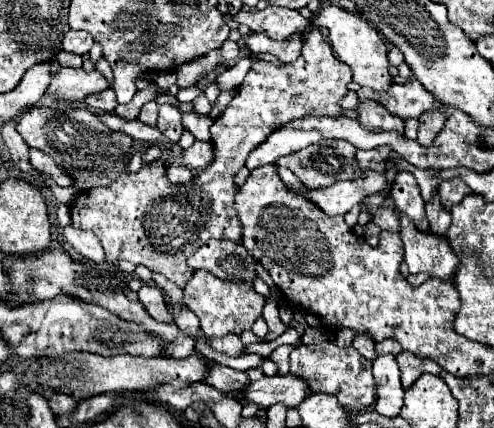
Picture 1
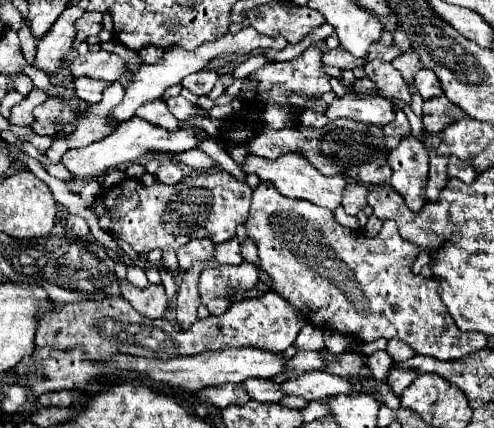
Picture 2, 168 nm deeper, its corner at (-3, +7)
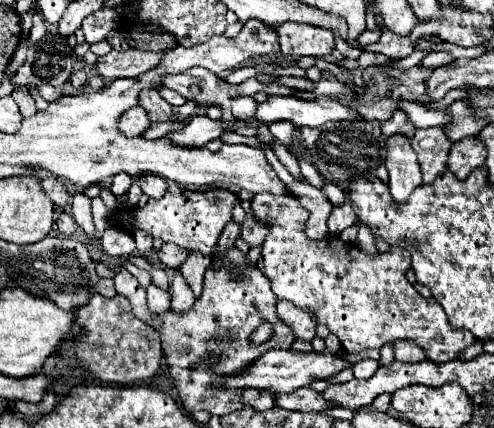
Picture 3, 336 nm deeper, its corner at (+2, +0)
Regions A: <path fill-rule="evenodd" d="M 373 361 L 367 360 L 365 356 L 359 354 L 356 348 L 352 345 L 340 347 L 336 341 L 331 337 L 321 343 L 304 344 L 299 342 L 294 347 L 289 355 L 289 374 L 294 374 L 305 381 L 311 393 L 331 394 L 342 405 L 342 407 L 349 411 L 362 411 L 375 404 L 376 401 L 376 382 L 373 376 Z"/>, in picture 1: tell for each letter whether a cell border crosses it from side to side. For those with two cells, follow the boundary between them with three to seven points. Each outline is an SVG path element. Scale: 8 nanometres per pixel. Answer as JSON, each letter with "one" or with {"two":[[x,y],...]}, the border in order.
{"A":"one"}

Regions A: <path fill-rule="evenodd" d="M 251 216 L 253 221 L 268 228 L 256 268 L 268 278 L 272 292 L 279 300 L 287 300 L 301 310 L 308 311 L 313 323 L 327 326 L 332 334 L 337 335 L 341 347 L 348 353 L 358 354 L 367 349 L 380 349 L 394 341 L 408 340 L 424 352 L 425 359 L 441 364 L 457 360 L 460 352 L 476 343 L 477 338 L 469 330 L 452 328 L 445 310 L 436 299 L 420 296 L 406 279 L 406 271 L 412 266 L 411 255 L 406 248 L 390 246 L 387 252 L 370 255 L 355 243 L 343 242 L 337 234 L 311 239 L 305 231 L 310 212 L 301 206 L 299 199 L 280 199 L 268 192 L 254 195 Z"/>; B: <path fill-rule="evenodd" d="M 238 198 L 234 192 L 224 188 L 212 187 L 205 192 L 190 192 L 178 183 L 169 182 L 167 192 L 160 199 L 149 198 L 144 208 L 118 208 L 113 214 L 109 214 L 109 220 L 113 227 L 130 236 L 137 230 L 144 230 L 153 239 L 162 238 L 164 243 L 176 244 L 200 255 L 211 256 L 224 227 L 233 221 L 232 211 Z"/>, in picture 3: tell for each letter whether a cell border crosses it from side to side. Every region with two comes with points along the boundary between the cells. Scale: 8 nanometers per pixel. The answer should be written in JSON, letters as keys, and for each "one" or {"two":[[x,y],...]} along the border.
{"A":"one","B":"one"}

